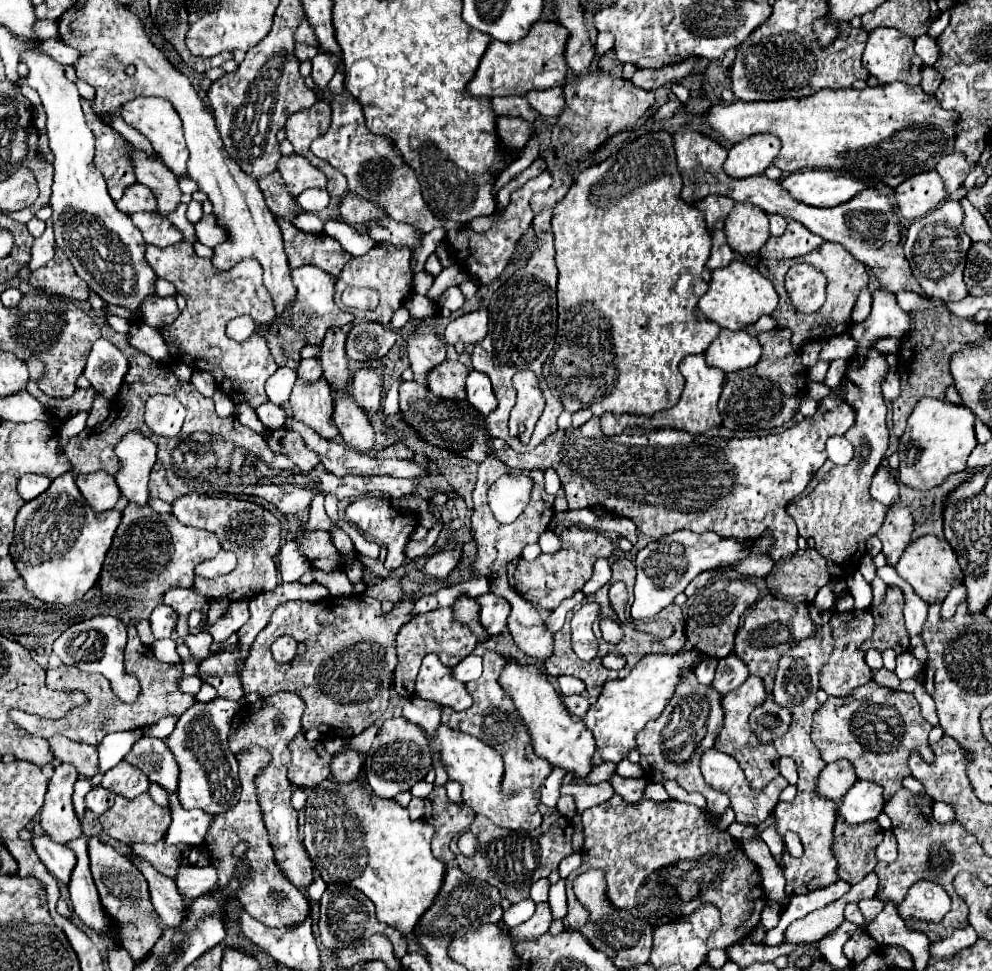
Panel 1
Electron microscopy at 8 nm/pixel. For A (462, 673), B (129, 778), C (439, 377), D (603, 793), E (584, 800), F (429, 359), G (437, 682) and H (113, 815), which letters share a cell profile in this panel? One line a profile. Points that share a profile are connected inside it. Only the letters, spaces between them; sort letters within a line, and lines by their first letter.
A
B
C
D E
F
G
H

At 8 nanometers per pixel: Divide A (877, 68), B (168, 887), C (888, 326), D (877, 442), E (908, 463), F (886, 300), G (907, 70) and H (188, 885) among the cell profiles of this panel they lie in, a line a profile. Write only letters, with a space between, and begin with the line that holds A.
A G
B
C F
D
E
H

